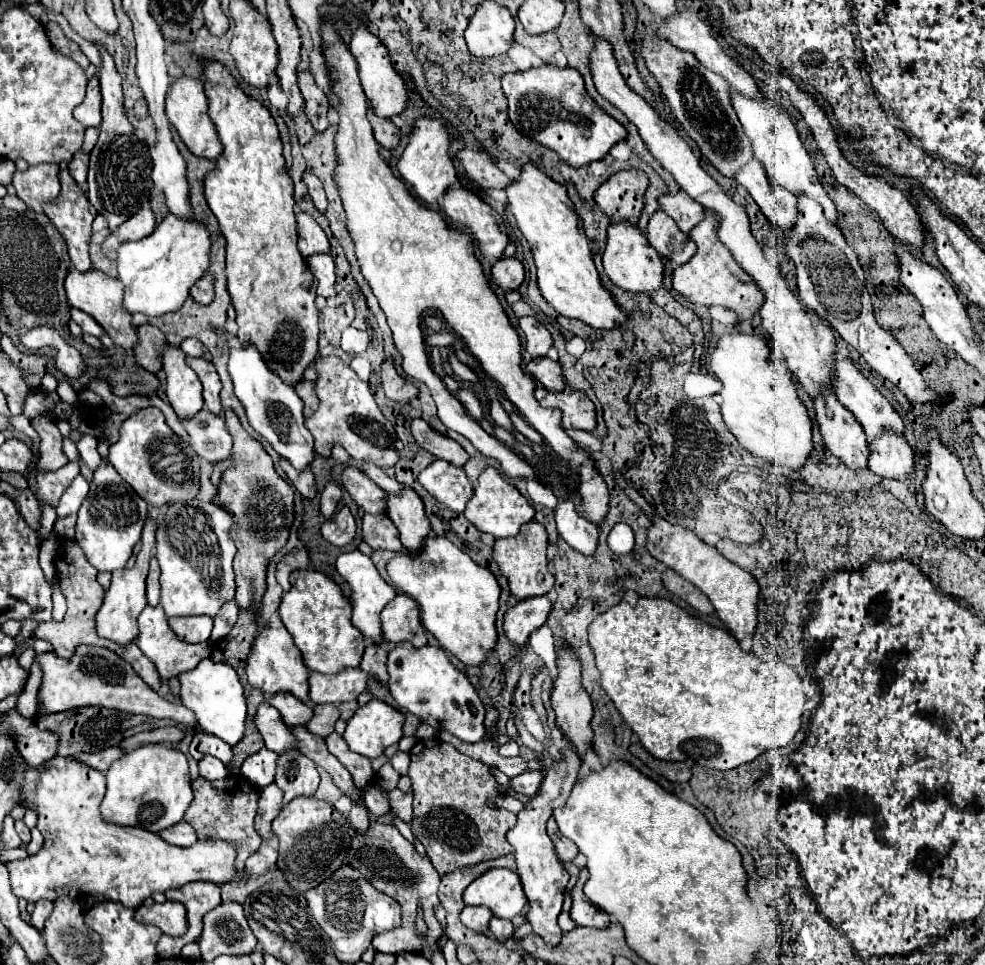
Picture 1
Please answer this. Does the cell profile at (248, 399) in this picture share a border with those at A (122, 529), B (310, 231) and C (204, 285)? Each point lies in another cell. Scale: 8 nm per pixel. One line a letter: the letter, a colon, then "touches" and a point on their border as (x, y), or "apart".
A: apart
B: apart
C: apart

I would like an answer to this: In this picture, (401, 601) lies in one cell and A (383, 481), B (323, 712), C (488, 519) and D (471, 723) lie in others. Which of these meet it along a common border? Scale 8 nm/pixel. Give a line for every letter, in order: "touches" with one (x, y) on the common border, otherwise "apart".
A: apart
B: apart
C: apart
D: touches (411, 643)

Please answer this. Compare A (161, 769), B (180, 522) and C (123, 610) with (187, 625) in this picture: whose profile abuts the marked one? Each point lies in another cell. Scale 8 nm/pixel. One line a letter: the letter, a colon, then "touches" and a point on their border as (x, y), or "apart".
A: apart
B: touches (190, 615)
C: apart

